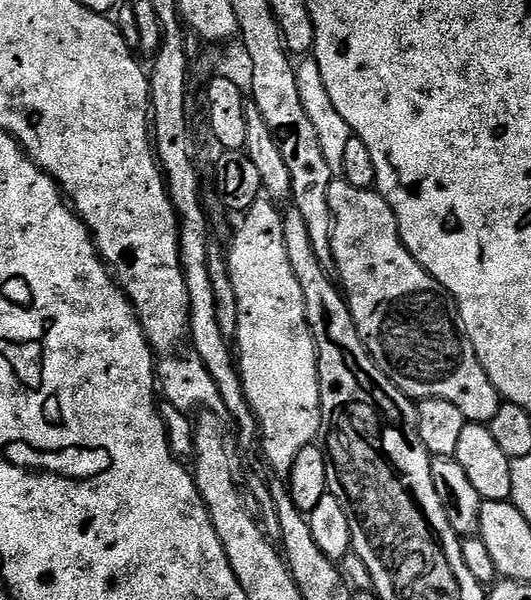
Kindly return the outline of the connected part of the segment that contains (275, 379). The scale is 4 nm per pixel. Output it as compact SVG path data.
M259 197L241 216L242 224L230 243L230 287L234 290L234 303L238 306L236 362L246 399L258 419L260 451L262 447L270 462L270 471L275 476L286 477L300 451L313 444L323 430L322 398L318 380L318 350L306 320L304 289L300 289L300 281L296 281L296 273L292 273L288 249L284 249L283 212L274 207L277 207L275 200Z

